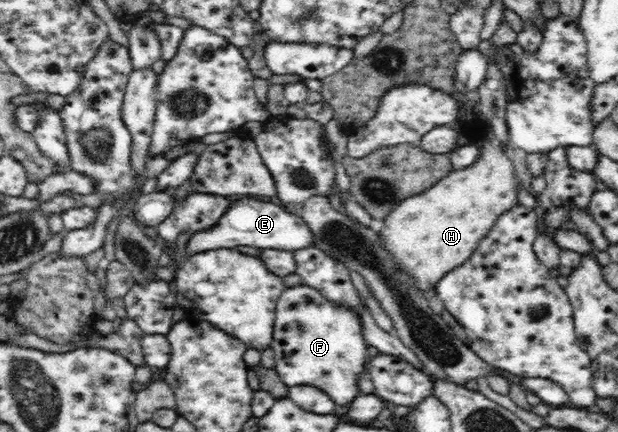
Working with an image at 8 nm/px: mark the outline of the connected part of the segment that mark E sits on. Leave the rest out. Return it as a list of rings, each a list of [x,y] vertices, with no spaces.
[[[241,198],[231,203],[214,227],[192,234],[186,245],[186,251],[191,256],[198,252],[218,248],[248,245],[248,247],[257,247],[259,250],[278,249],[292,252],[310,247],[312,243],[314,243],[314,234],[298,213],[288,212],[286,208],[272,202]]]

